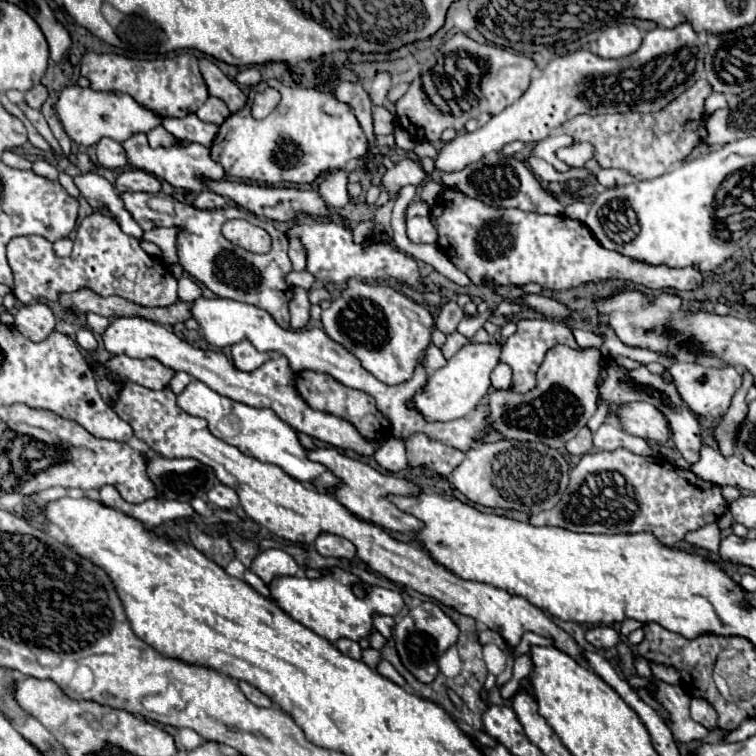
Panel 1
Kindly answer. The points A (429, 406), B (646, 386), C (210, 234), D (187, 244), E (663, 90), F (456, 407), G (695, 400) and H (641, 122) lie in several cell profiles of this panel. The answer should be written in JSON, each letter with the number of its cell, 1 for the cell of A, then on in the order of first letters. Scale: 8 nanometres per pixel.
{"A":1,"B":2,"C":3,"D":3,"E":4,"F":1,"G":5,"H":6}

